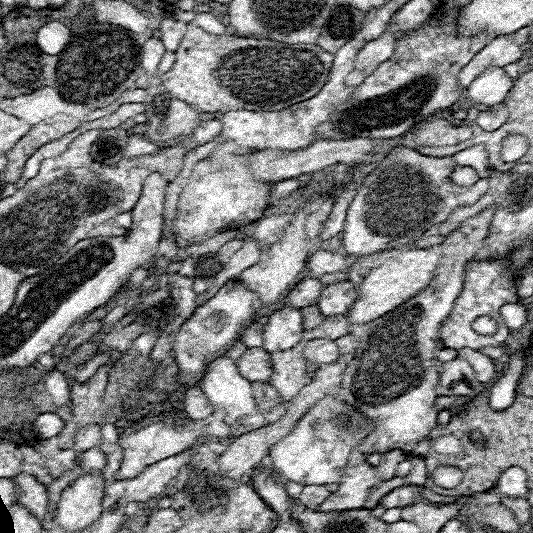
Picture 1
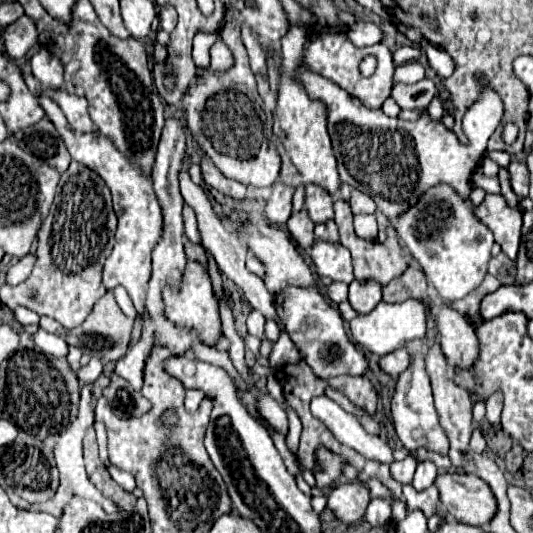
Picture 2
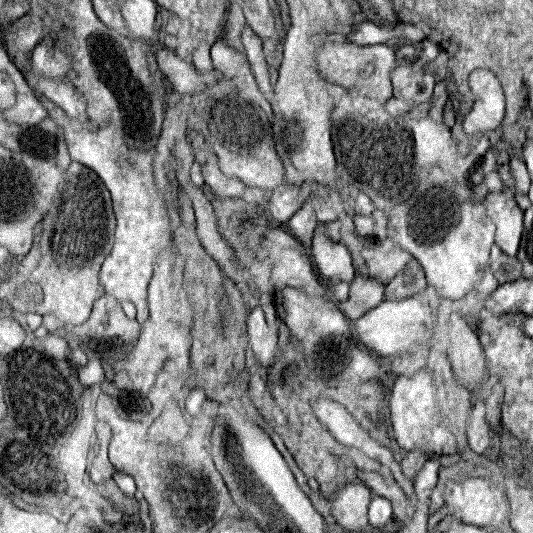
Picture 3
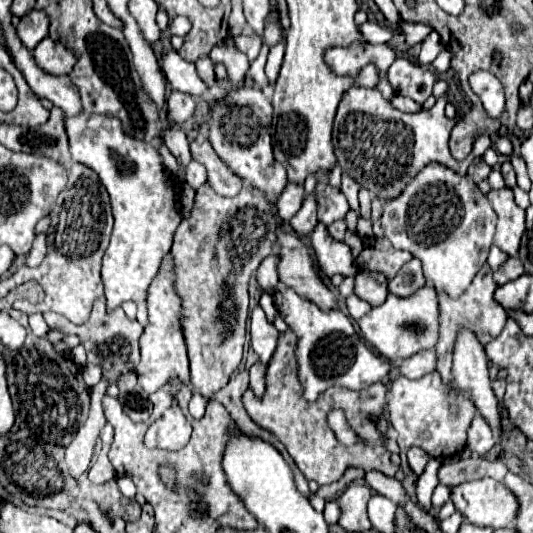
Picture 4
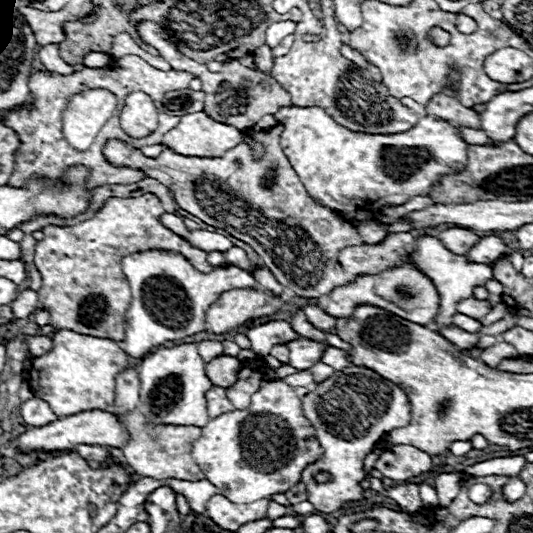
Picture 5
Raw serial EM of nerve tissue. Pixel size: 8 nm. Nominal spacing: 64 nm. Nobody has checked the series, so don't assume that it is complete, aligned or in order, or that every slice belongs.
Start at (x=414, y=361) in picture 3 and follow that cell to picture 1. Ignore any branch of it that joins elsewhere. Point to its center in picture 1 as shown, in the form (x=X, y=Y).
(x=197, y=408)

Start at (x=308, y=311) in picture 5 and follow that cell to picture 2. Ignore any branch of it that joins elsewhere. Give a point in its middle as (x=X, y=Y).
(x=279, y=207)

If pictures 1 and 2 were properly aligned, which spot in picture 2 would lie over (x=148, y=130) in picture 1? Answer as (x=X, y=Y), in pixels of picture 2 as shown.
(x=109, y=355)

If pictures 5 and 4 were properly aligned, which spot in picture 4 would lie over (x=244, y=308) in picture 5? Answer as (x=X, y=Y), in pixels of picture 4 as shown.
(x=311, y=279)

